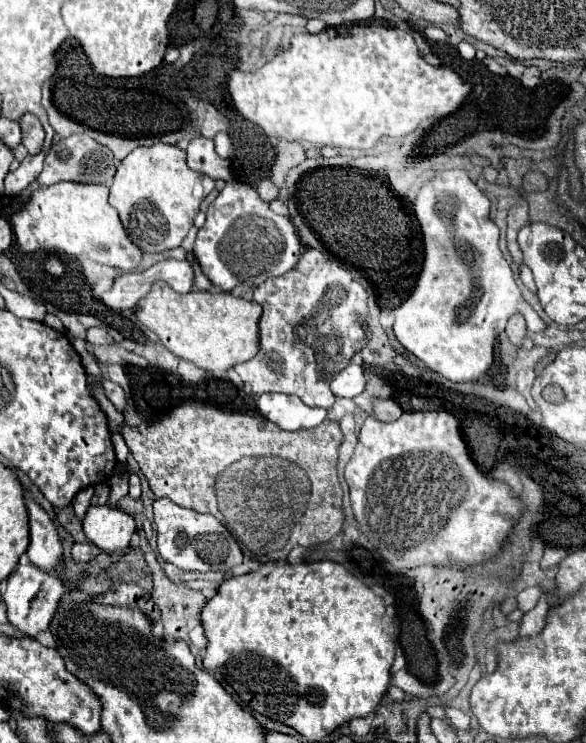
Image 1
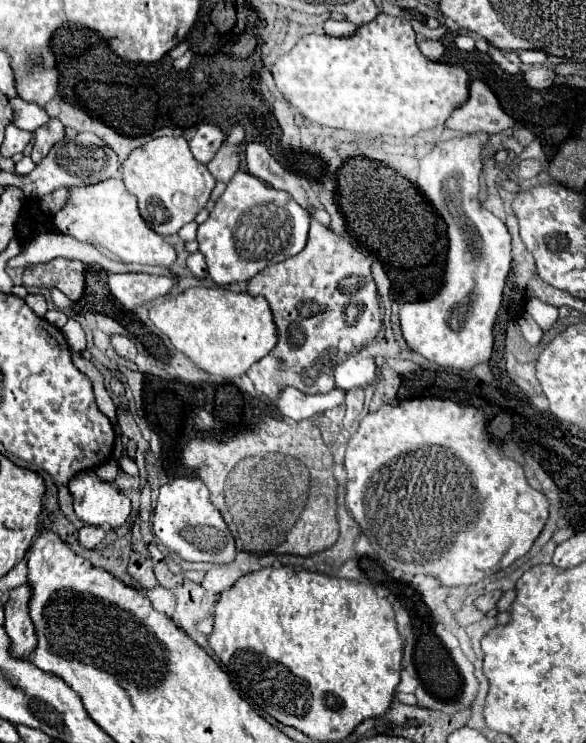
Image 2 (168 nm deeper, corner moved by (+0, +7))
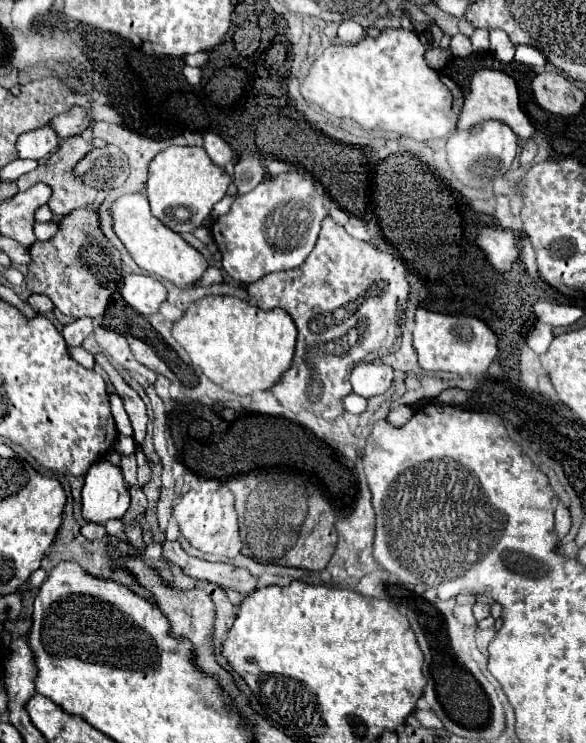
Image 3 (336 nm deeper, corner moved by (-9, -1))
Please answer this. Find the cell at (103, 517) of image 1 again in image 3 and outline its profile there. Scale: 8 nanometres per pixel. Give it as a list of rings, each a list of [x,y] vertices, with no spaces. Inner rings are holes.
[[[105,458],[91,464],[83,484],[83,518],[105,524],[109,518],[123,518],[129,508],[129,490],[121,468]]]

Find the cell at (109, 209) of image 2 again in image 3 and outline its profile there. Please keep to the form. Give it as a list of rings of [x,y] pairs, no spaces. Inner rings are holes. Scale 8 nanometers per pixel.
[[[125,194],[115,200],[111,214],[113,214],[113,228],[117,236],[123,240],[133,260],[147,274],[161,276],[171,284],[175,284],[177,288],[193,288],[203,278],[203,272],[207,270],[207,258],[201,252],[197,252],[191,244],[187,244],[177,232],[167,228],[159,218],[151,214],[147,196]]]

